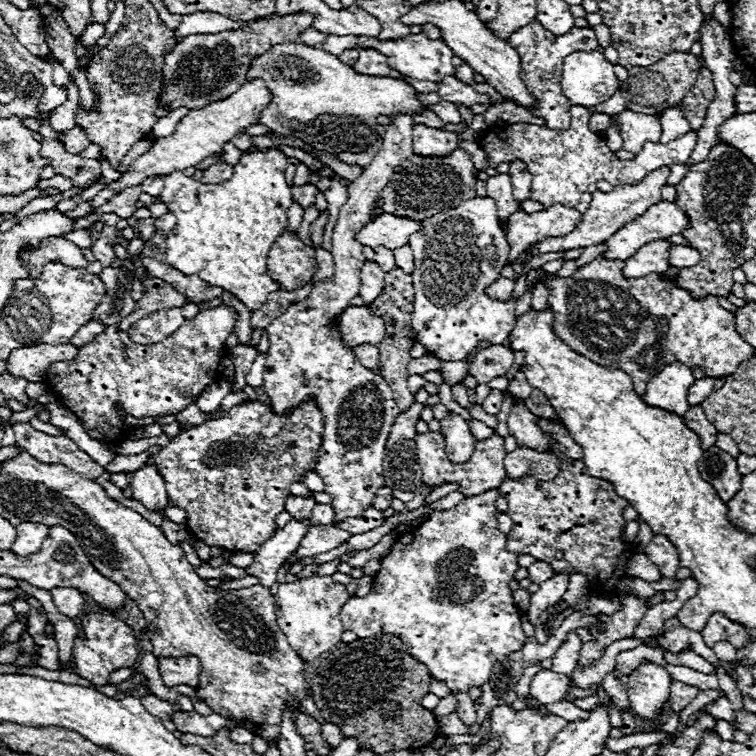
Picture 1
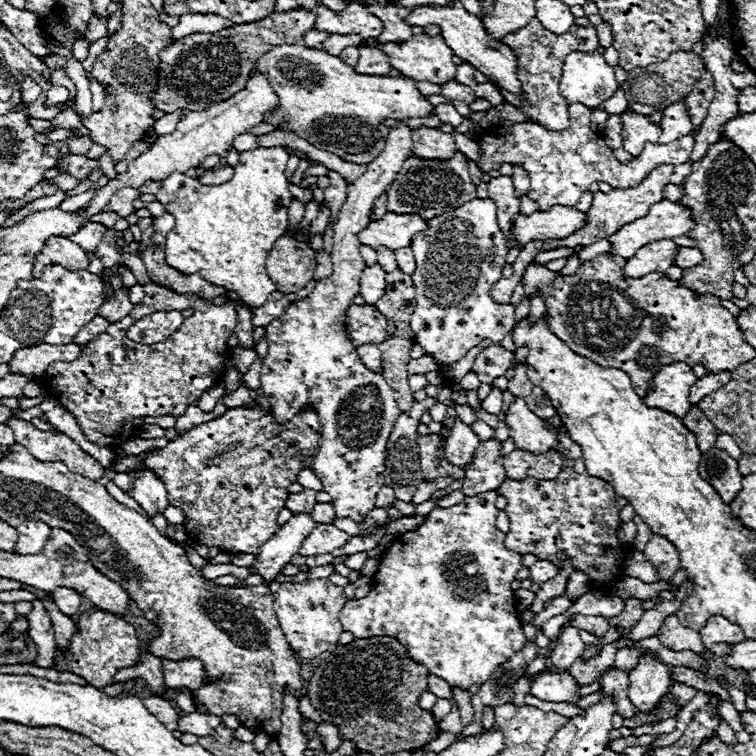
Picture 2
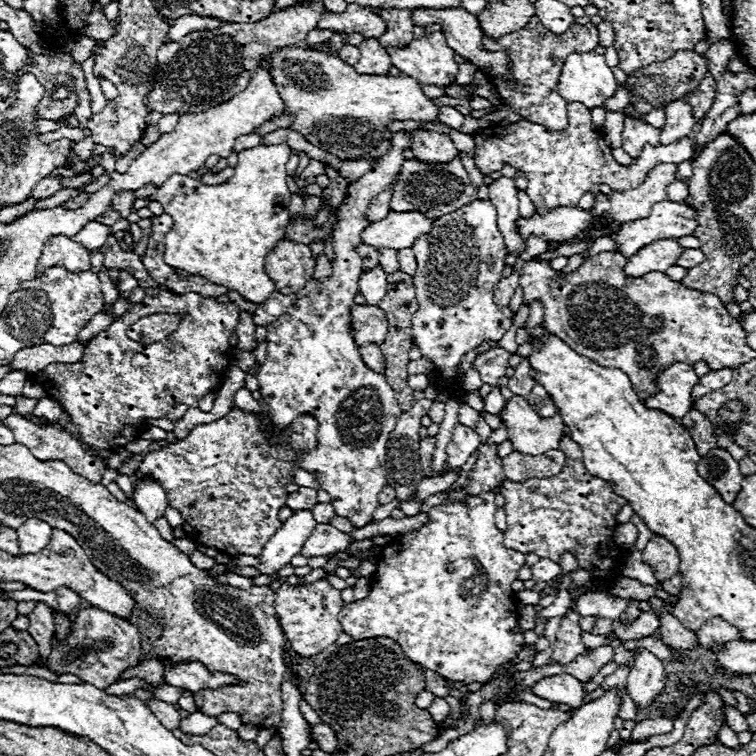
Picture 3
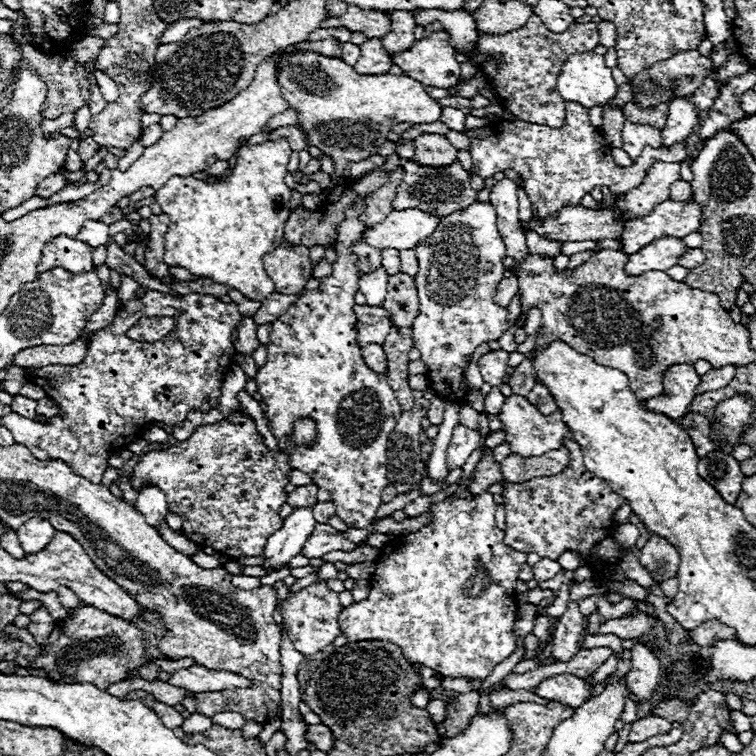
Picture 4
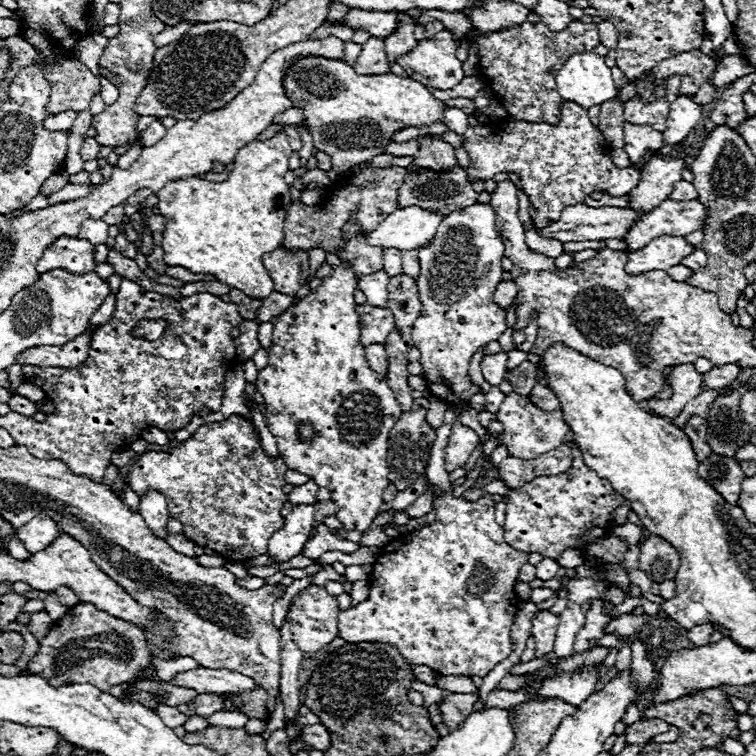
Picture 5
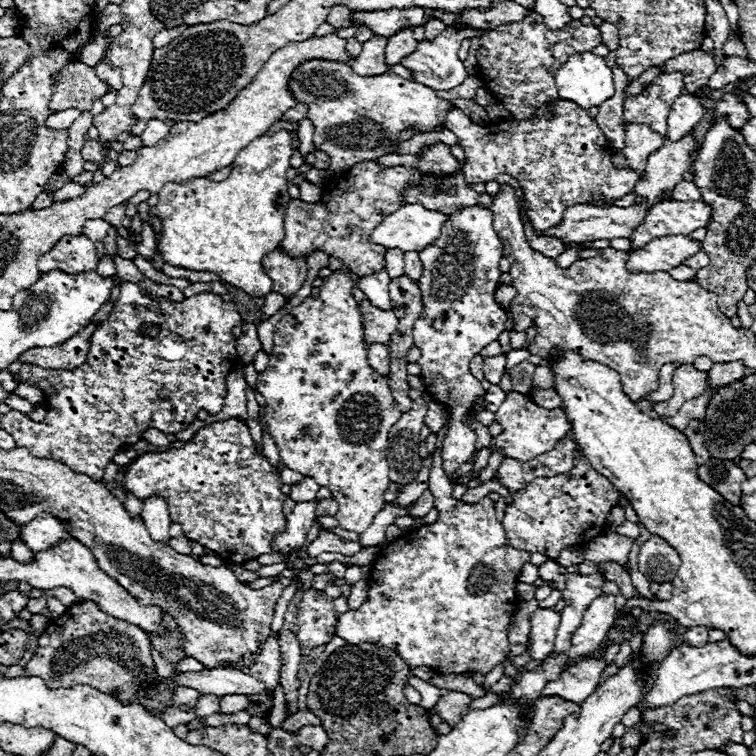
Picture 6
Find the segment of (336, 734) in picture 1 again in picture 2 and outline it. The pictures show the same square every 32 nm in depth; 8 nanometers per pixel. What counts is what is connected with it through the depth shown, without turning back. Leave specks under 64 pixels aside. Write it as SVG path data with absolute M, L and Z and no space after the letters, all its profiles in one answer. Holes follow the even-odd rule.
M322 722L322 724L320 724L320 736L322 736L324 748L326 748L328 752L334 752L334 750L340 746L340 742L342 742L338 730L336 730L332 724L328 724L328 722Z

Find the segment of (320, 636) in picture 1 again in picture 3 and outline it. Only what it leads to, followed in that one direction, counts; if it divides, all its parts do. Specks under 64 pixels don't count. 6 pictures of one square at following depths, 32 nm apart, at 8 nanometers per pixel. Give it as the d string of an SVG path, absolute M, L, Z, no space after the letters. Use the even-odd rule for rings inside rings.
M318 580L306 586L292 586L284 582L276 590L276 602L274 602L282 632L286 634L286 640L290 642L292 650L298 652L298 656L302 658L316 656L338 640L338 636L342 634L338 622L338 612L342 606L344 606L342 592L332 588L326 580Z

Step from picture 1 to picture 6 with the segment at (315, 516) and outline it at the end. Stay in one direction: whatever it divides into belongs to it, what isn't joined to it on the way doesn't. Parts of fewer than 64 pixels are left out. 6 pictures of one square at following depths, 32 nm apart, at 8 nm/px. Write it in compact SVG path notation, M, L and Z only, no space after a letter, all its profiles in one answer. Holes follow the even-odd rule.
M320 500L318 506L316 506L316 518L322 518L322 516L334 516L338 512L338 506L336 506L336 500Z

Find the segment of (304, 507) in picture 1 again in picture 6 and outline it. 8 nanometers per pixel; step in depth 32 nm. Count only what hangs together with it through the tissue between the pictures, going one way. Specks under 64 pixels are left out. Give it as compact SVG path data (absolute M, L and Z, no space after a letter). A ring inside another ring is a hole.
M304 478L304 482L292 486L292 492L288 494L288 498L294 500L294 502L312 502L312 500L316 500L318 488L320 488L320 486L316 484L316 480Z

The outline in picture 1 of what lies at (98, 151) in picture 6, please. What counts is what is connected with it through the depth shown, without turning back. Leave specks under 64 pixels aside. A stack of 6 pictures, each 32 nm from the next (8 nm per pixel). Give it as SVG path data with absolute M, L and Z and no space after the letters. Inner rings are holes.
M72 128L72 130L66 130L64 136L62 136L62 148L70 154L78 154L80 150L84 150L90 142L86 138L86 134L80 130L80 128Z

